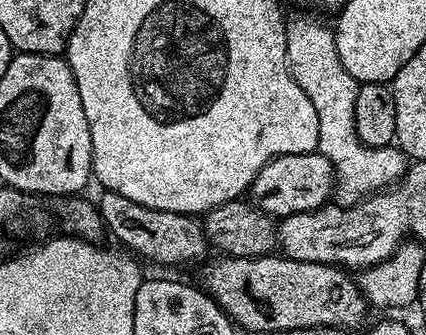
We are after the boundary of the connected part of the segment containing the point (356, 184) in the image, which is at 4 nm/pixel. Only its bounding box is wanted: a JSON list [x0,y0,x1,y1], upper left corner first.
[286,17,408,206]

